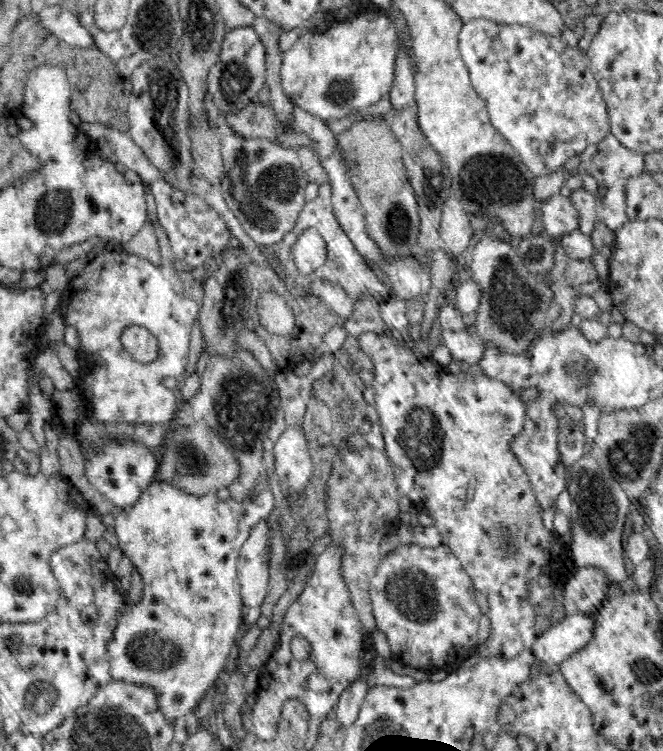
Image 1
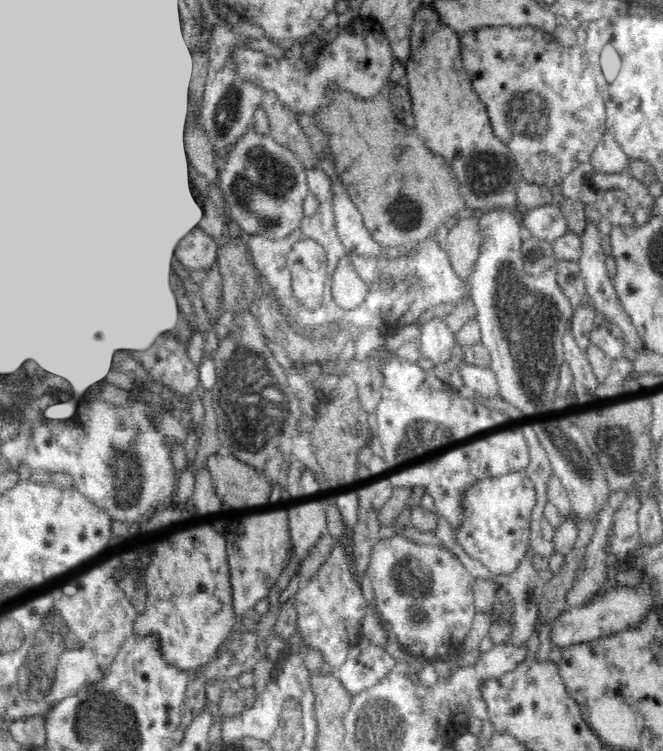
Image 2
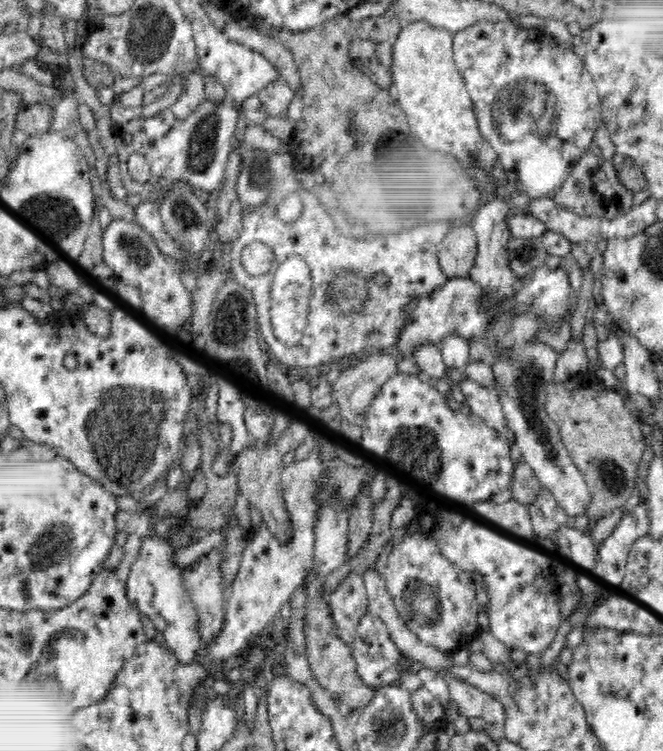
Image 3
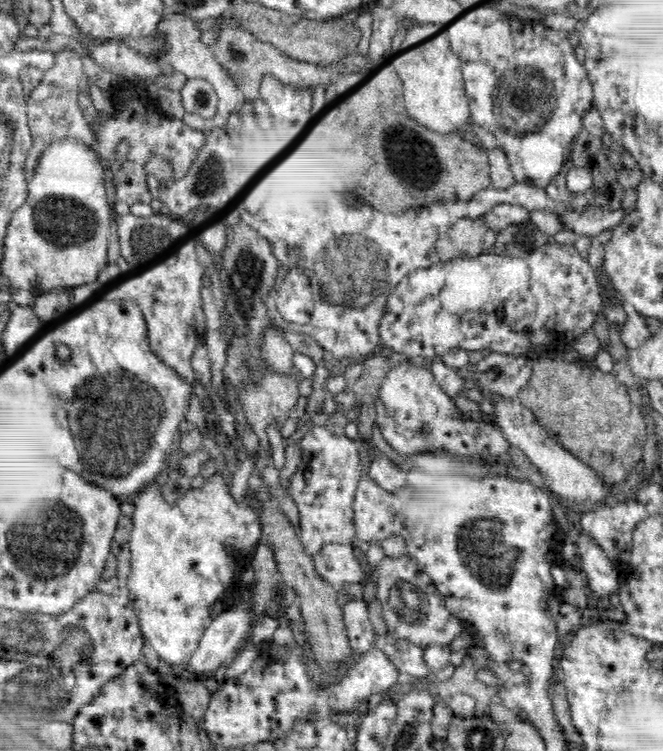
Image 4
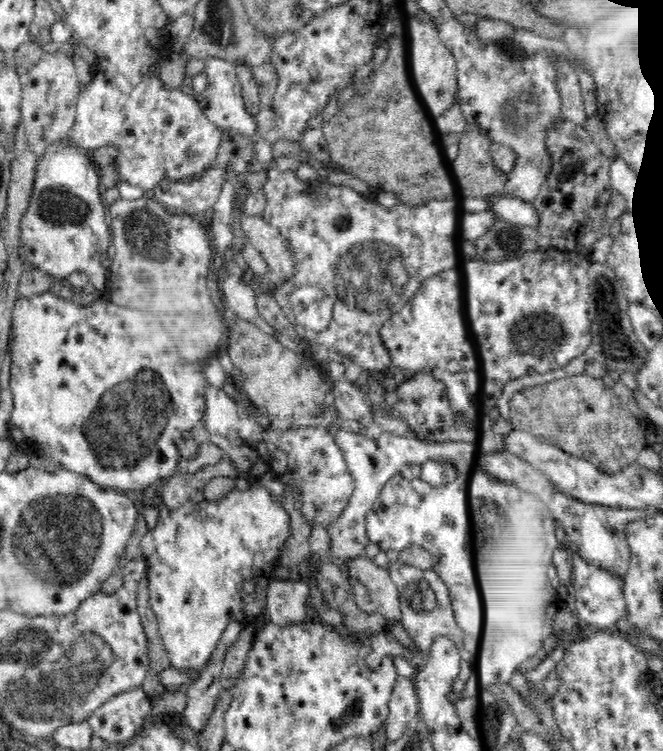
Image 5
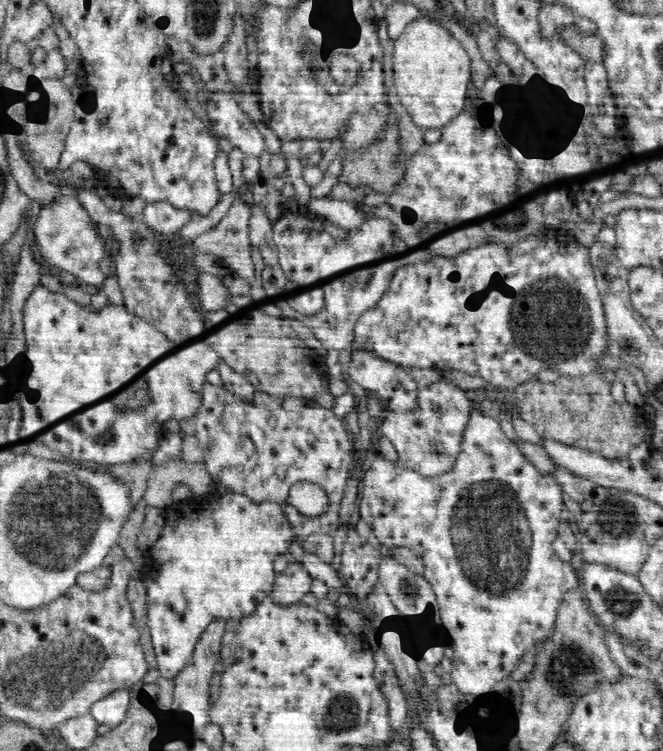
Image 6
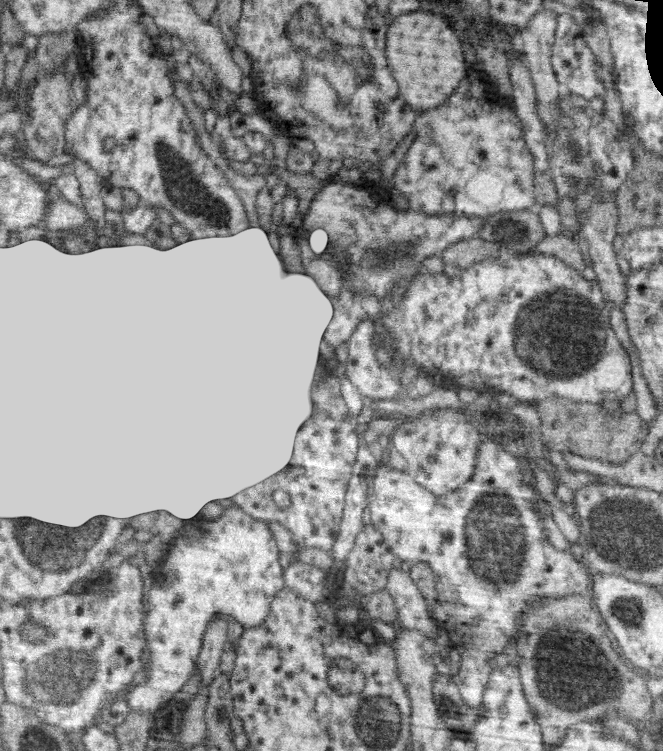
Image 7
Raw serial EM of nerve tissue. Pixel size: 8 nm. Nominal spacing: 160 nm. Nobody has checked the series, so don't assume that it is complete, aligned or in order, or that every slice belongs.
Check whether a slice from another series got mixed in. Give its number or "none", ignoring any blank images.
none

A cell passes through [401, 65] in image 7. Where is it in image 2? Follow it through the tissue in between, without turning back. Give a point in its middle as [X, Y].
[449, 117]

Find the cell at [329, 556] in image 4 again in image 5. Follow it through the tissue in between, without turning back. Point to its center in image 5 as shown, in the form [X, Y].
[361, 570]

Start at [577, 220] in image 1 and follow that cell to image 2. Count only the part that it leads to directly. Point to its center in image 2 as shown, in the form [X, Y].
[548, 223]

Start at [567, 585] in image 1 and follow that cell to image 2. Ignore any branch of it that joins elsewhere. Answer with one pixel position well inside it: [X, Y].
[590, 579]

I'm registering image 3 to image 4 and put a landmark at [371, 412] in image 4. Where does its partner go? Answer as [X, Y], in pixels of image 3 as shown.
[364, 437]

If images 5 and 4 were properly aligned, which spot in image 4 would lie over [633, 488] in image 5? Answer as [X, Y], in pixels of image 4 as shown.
[637, 485]

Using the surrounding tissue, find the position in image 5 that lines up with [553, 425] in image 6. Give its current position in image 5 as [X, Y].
[547, 435]

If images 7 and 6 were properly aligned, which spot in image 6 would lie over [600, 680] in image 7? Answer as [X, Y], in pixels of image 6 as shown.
[598, 675]

